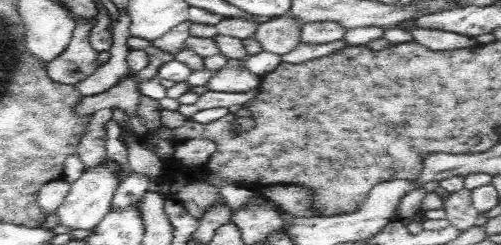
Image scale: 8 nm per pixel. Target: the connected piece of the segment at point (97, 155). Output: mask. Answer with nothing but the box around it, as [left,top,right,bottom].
[77,108,112,170]

